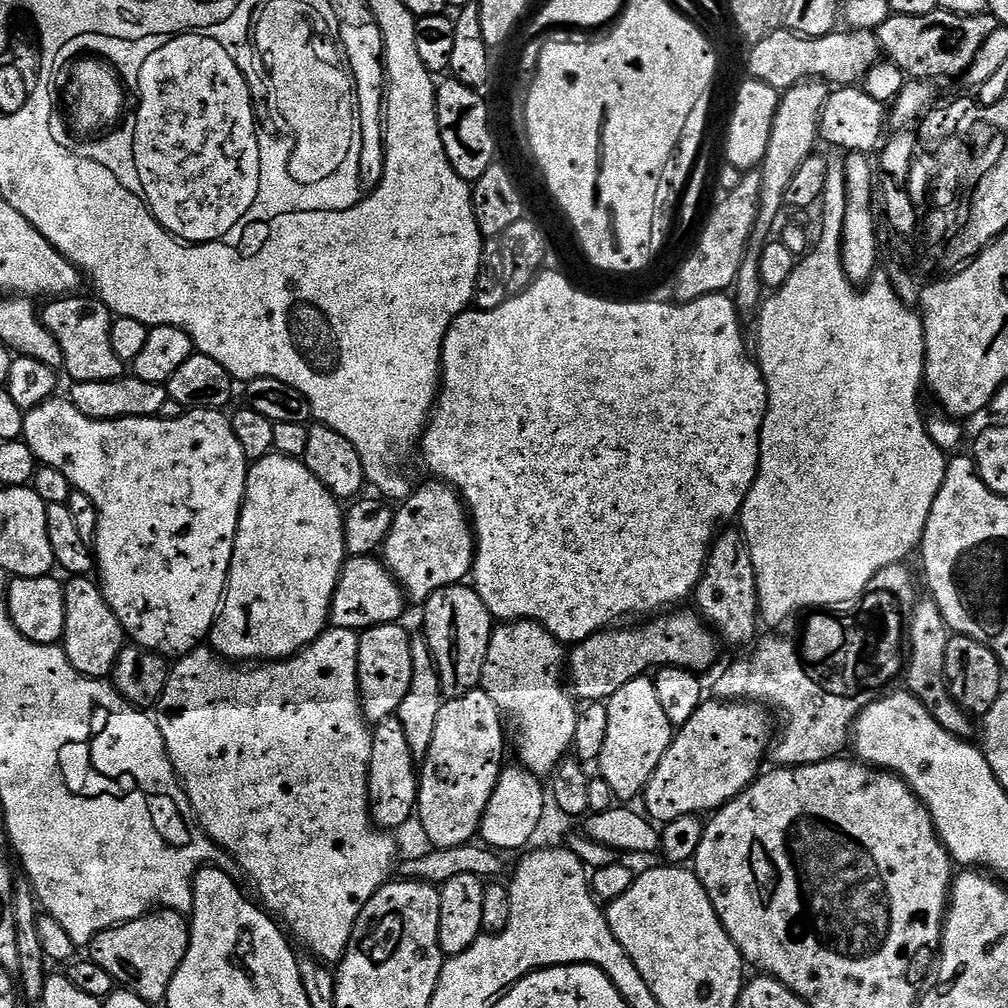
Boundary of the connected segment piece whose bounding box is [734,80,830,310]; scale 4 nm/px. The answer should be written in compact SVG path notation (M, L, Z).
M805 80L803 84L795 84L792 88L787 89L780 97L780 105L774 114L774 122L770 130L770 142L766 146L766 154L764 162L760 165L758 171L760 173L760 197L758 198L758 206L756 207L756 221L752 227L752 236L748 240L749 250L744 255L744 261L740 266L740 273L736 278L734 285L734 299L736 306L740 310L746 308L755 309L761 303L762 285L760 282L760 249L768 243L772 228L772 219L779 214L780 211L785 211L786 205L784 199L788 193L790 182L794 180L798 172L798 166L802 166L808 157L813 155L815 144L818 144L820 135L820 112L824 108L824 104L828 100L830 88L825 81L822 80Z

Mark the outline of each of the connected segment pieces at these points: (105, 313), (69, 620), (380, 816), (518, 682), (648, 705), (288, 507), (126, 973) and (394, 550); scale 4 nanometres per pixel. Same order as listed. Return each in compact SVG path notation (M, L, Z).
M69 294L59 298L52 298L42 308L42 323L58 342L64 359L63 371L68 372L69 381L81 384L82 382L106 382L116 380L125 375L126 366L114 354L110 346L110 326L114 319L107 306L95 295Z
M91 575L71 577L64 584L64 602L66 626L62 647L70 666L91 680L111 677L118 654L126 647L126 637L124 627L101 594L99 583Z
M388 716L372 728L372 753L368 767L368 806L372 822L377 828L397 830L408 819L413 819L420 798L420 772L418 761L406 742L402 722Z
M514 620L493 627L482 691L490 694L509 721L516 723L519 763L539 778L555 772L572 747L578 704L562 679L565 672L565 645L555 640L541 624L534 620Z
M647 675L635 676L622 690L618 690L606 701L608 709L608 721L606 722L606 743L602 745L602 754L598 761L599 779L610 786L613 797L620 802L632 802L647 788L654 770L658 770L658 762L666 754L666 750L672 744L674 727L670 718L666 718L666 710L662 710L662 702L658 702L658 690L655 679Z
M273 454L263 456L260 460L255 461L249 467L246 478L244 501L240 507L238 530L234 538L234 550L228 571L228 586L224 590L220 613L216 615L216 623L213 624L210 633L212 651L229 662L271 662L273 660L286 660L289 656L294 656L303 650L307 644L314 643L329 627L332 599L340 581L340 571L344 568L345 559L344 512L341 501L332 496L330 490L326 490L326 486L322 486L322 482L318 482L318 478L314 478L314 474L305 466L303 459L295 460L289 456Z
M156 910L151 914L139 916L136 920L128 920L124 924L115 924L113 928L102 930L92 939L90 959L98 966L102 966L102 970L106 970L106 974L110 974L117 985L138 994L138 998L142 998L149 1006L156 1006L159 1000L161 1003L167 997L170 982L178 966L182 966L182 958L186 958L189 931L189 921L181 913Z
M428 482L413 491L395 509L390 526L390 534L384 539L382 560L392 577L404 589L409 601L423 602L435 594L439 588L449 588L469 579L474 559L474 529L460 493L443 482Z

